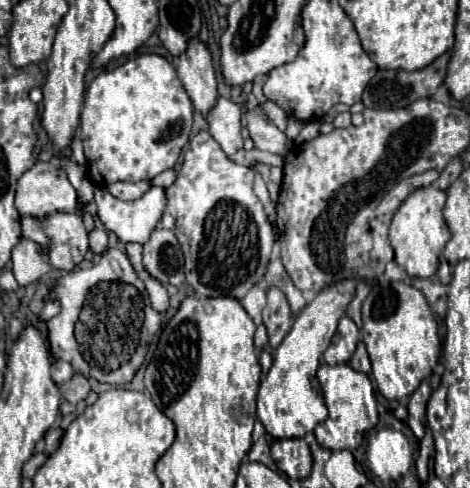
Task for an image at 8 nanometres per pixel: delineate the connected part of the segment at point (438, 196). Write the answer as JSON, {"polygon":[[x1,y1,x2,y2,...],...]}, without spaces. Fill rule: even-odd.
{"polygon":[[429,185,429,187,419,187,407,195,407,199,399,205,399,209,393,215,391,227,389,227,389,241,395,251,395,261,397,265,409,275,409,277,431,277,437,271,439,265,439,255,445,247,445,243,451,239,449,227,443,221,443,205,445,205,445,191]]}

